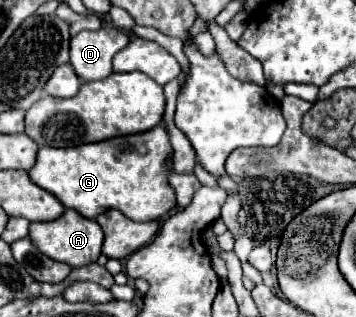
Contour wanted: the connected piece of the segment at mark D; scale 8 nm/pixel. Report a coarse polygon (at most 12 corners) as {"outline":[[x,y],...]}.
{"outline":[[114,28],[82,30],[70,40],[78,78],[112,74],[112,56],[128,44]]}

